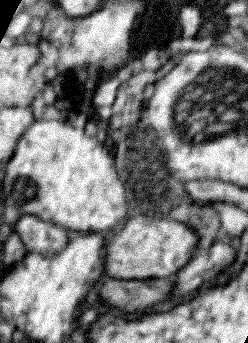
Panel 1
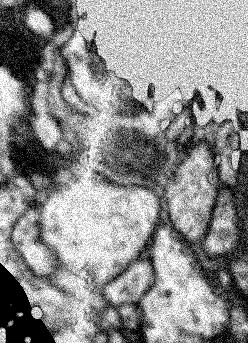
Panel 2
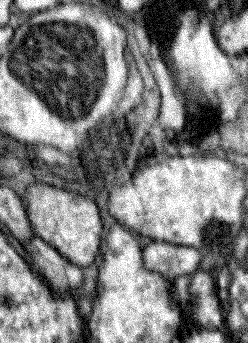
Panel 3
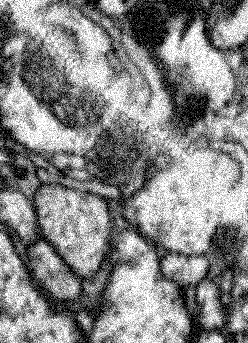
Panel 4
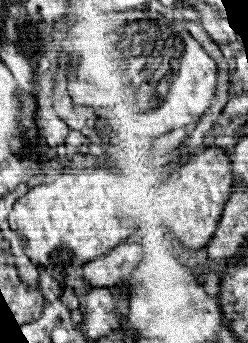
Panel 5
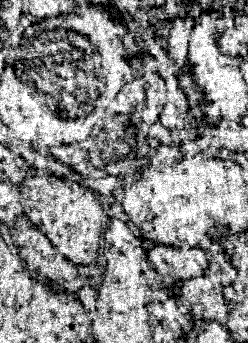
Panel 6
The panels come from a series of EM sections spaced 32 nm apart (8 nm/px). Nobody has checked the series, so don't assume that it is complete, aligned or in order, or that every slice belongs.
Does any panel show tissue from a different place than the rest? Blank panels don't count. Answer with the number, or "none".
none

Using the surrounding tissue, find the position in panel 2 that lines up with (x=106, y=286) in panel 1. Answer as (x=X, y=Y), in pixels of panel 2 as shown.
(x=207, y=252)

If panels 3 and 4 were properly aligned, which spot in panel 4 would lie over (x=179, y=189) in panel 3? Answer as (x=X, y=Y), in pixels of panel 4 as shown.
(x=189, y=196)

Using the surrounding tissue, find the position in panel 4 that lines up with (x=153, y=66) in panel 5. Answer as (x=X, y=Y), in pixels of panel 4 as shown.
(x=58, y=85)

